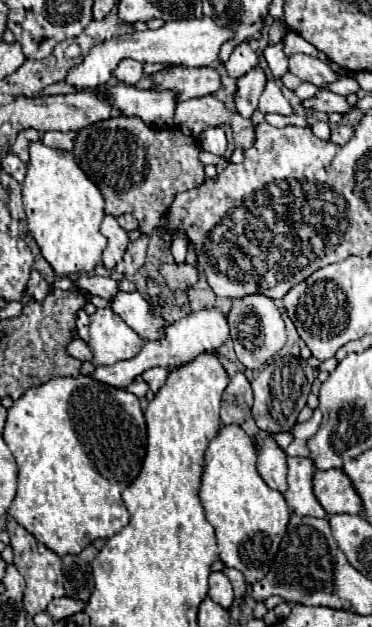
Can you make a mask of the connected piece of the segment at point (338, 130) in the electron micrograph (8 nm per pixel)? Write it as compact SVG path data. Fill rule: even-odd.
M330 124L330 128L332 128L332 138L330 138L330 142L334 142L334 144L346 144L346 142L350 142L350 138L354 136L354 128L352 128L352 126Z

